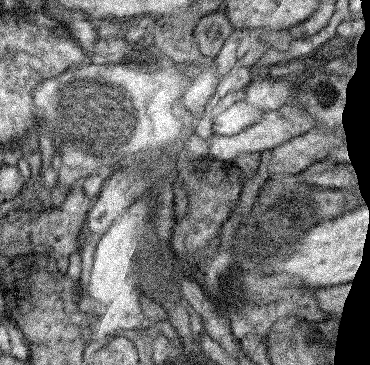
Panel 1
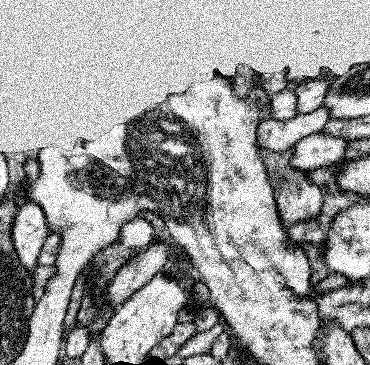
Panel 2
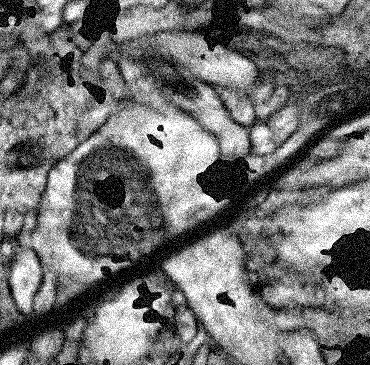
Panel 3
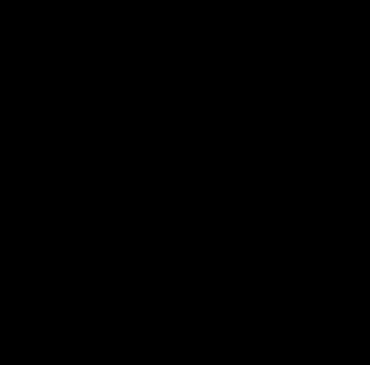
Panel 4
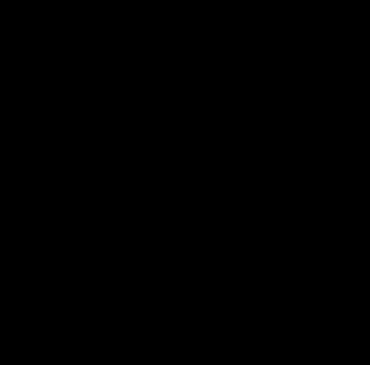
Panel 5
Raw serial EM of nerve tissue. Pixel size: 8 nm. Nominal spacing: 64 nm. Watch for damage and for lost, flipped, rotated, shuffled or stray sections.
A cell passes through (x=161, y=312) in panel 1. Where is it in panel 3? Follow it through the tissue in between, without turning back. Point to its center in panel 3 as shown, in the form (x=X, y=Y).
(x=184, y=324)

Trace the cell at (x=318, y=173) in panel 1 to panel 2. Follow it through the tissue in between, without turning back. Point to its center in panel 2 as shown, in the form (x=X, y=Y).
(x=356, y=149)

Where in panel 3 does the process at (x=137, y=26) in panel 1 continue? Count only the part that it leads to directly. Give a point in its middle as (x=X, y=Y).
(x=131, y=69)

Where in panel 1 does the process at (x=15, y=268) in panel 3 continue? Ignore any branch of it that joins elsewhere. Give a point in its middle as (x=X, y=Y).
(x=9, y=183)

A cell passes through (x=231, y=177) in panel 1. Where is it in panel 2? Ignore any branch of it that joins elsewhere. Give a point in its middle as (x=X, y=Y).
(x=297, y=201)

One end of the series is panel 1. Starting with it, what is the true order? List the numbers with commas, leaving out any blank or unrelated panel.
1, 3, 2

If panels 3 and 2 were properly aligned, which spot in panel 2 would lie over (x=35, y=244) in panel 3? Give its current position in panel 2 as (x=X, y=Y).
(x=42, y=199)

